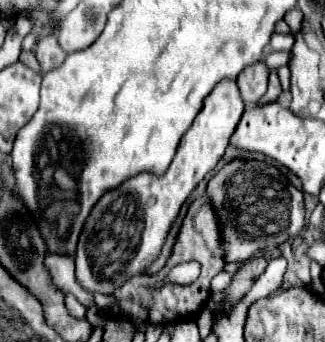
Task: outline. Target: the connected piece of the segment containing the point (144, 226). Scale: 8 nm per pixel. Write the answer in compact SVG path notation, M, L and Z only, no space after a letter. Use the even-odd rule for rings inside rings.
M224 81L204 99L204 107L192 127L180 139L174 161L162 177L136 175L116 191L108 191L92 209L76 249L76 279L90 293L114 293L130 277L142 275L160 255L166 237L176 223L182 205L196 185L222 159L236 121L244 111L244 101L236 81Z

